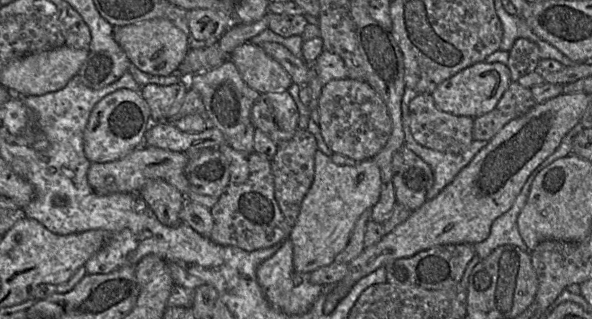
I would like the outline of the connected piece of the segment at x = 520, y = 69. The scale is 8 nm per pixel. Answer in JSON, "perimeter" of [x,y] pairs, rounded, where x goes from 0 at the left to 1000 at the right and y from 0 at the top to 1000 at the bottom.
{"perimeter":[[[887,119],[870,125],[865,150],[858,160],[860,179],[855,197],[863,254],[873,254],[880,238],[900,226],[910,188],[909,144]]]}

